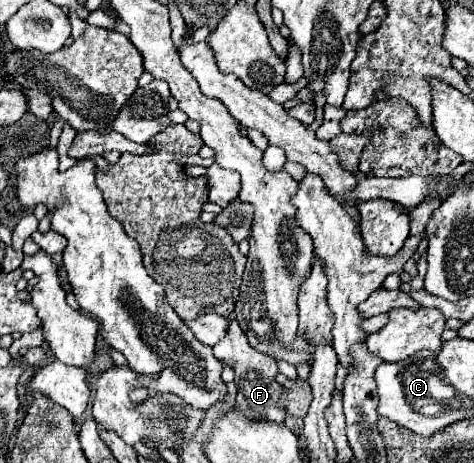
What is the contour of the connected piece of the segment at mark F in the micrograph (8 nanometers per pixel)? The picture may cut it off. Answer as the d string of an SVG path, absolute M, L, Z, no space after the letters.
M236 321L230 323L228 335L220 343L216 343L212 349L214 349L216 359L222 359L222 363L230 365L236 371L236 379L234 379L234 383L238 387L238 397L234 403L236 411L244 413L244 417L248 417L248 419L268 419L272 423L284 425L286 411L280 411L280 395L284 395L284 387L276 381L276 375L278 375L276 361L272 357L252 349L248 345L244 331L240 329L240 325Z

